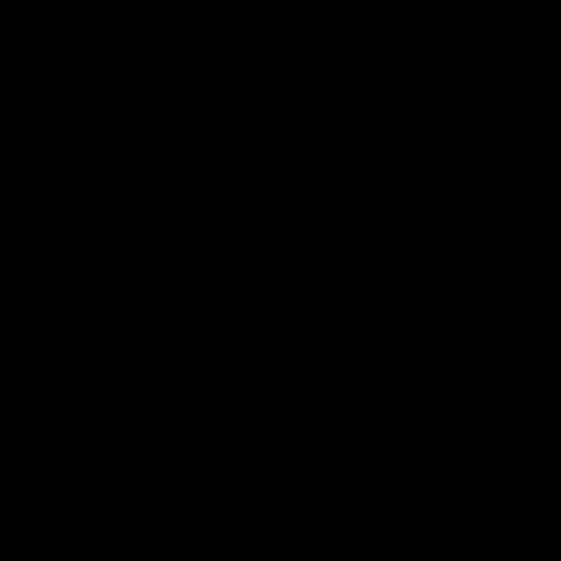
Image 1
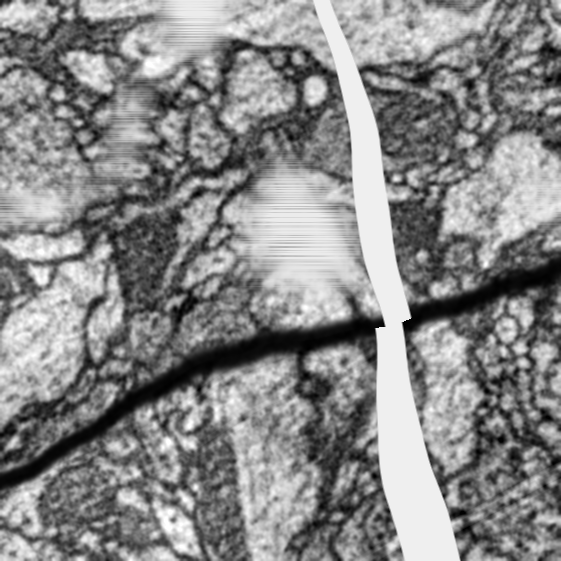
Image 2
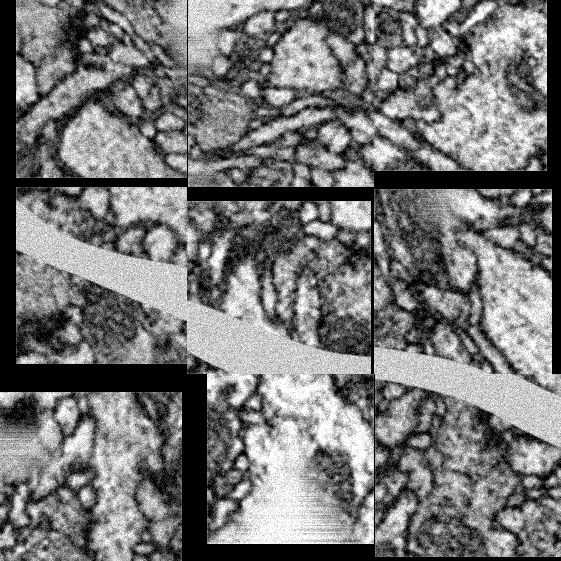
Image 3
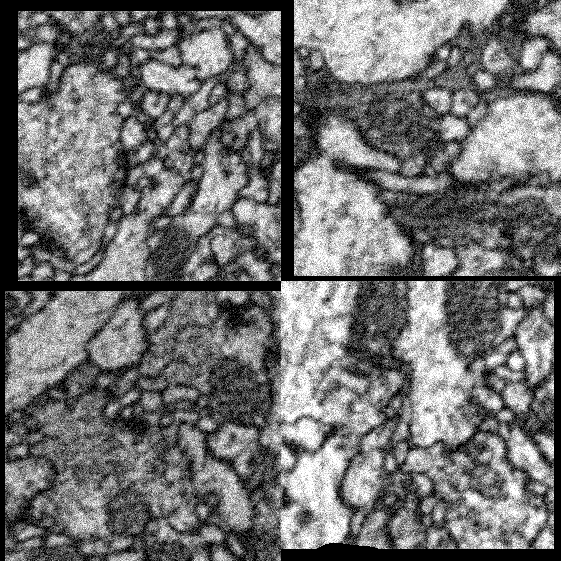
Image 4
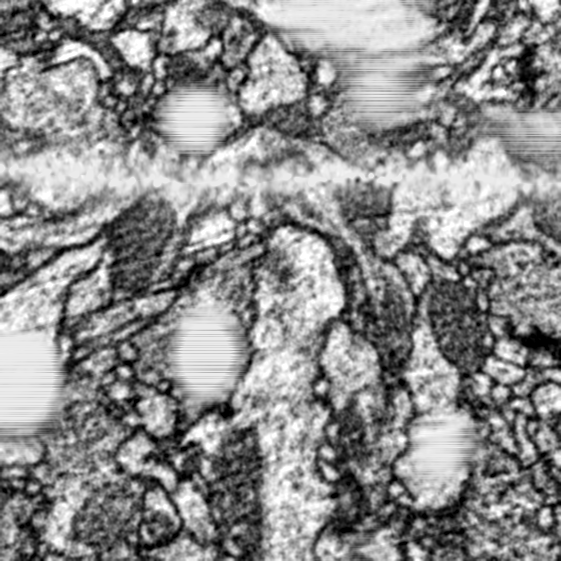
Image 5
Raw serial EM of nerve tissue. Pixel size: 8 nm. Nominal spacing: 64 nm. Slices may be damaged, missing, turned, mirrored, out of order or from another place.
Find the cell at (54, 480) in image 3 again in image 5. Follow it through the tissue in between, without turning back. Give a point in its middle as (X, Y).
(501, 435)

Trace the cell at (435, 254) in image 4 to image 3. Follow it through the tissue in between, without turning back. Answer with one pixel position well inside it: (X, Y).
(161, 243)

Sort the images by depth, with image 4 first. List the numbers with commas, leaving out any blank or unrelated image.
4, 2, 5, 3

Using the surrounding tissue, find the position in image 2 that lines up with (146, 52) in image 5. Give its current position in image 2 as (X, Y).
(98, 73)

